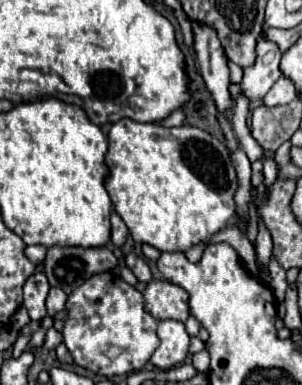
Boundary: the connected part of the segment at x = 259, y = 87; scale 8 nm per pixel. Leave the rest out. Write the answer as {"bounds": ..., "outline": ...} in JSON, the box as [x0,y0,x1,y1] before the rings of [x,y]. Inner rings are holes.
{"bounds":[231,38,281,102],"outline":[[[261,38],[257,42],[257,58],[253,66],[243,68],[243,80],[239,84],[231,82],[231,100],[235,102],[239,96],[245,96],[247,100],[261,100],[281,76],[279,60],[281,50],[273,42]]]}

